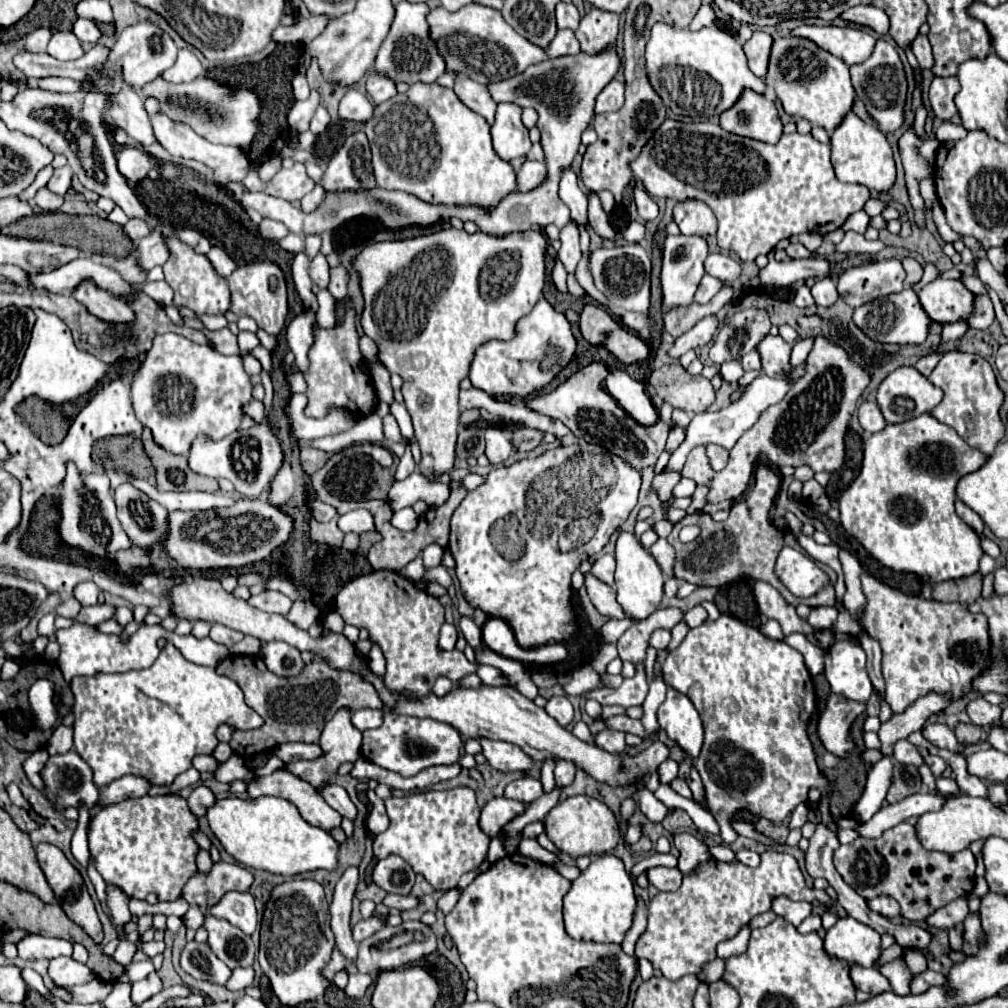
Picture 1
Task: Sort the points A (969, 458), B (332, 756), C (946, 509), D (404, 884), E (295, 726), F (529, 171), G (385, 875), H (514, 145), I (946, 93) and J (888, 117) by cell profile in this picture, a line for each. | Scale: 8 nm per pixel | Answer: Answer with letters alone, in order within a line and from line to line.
A C
B
D G
E
F
H
I
J

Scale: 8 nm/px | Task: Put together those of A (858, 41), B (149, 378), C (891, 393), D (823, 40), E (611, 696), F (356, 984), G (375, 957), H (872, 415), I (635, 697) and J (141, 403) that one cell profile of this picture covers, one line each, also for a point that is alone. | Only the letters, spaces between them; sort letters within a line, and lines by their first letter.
A D
B J
C
E I
F
G
H

